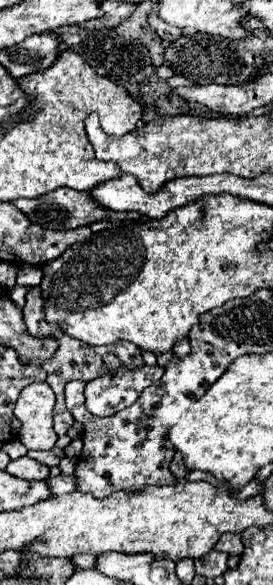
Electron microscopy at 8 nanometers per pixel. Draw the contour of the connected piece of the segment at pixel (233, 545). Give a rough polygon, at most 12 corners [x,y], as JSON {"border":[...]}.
{"border":[[223,534],[213,548],[243,552],[241,534]]}

